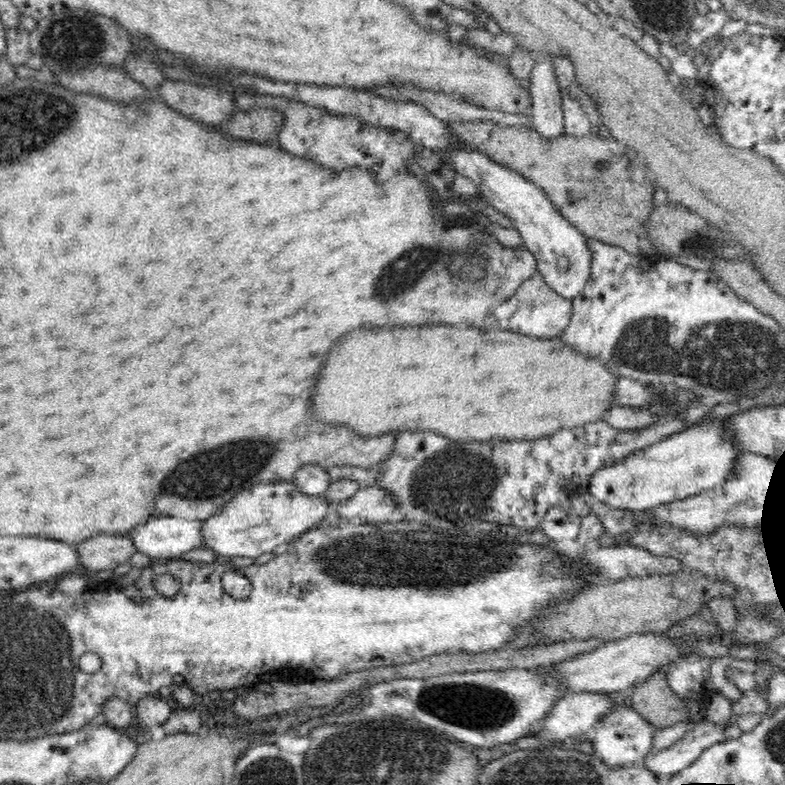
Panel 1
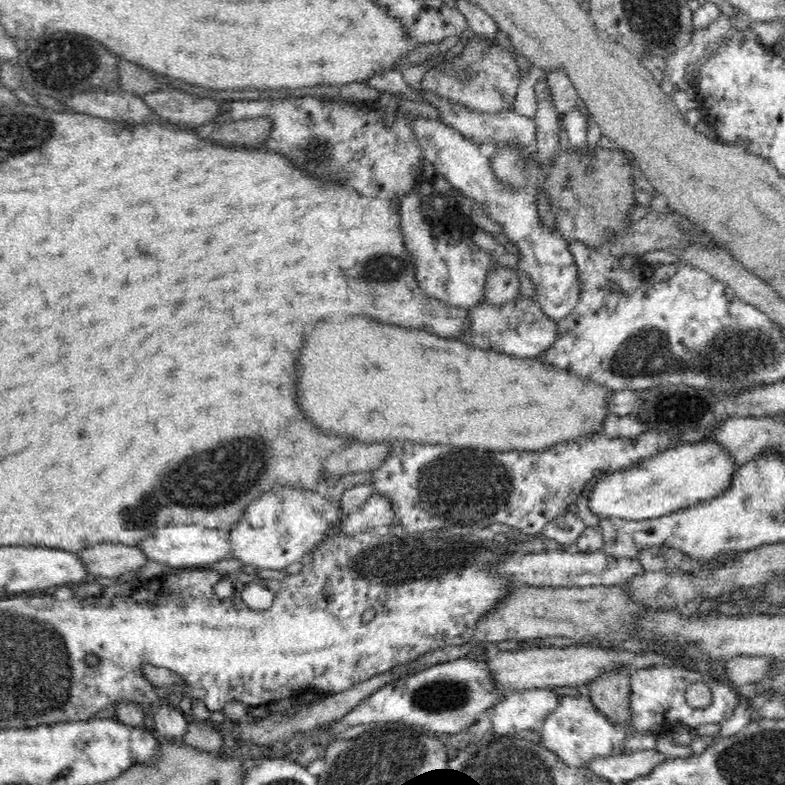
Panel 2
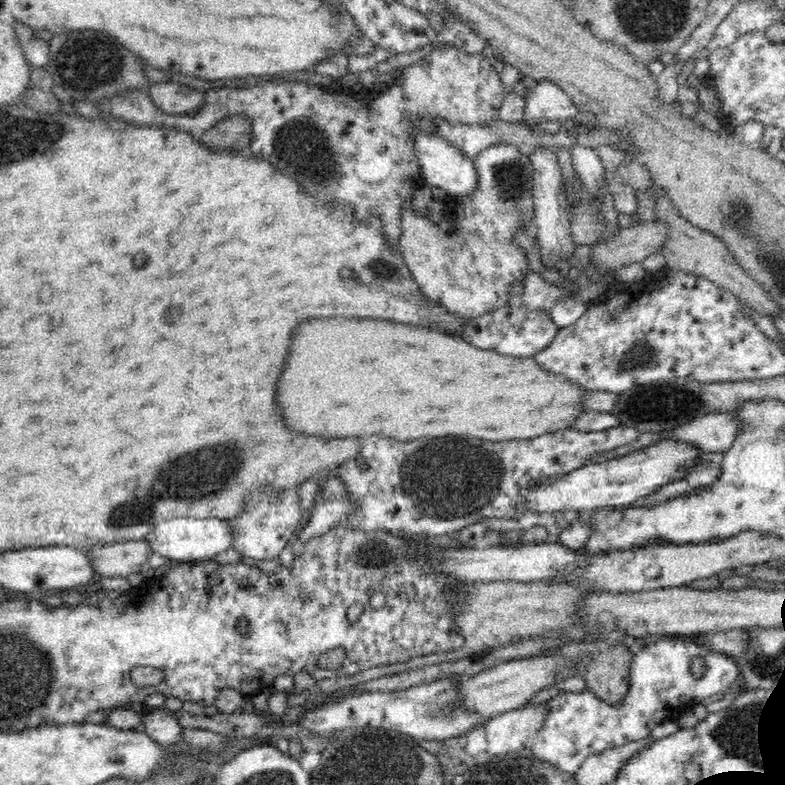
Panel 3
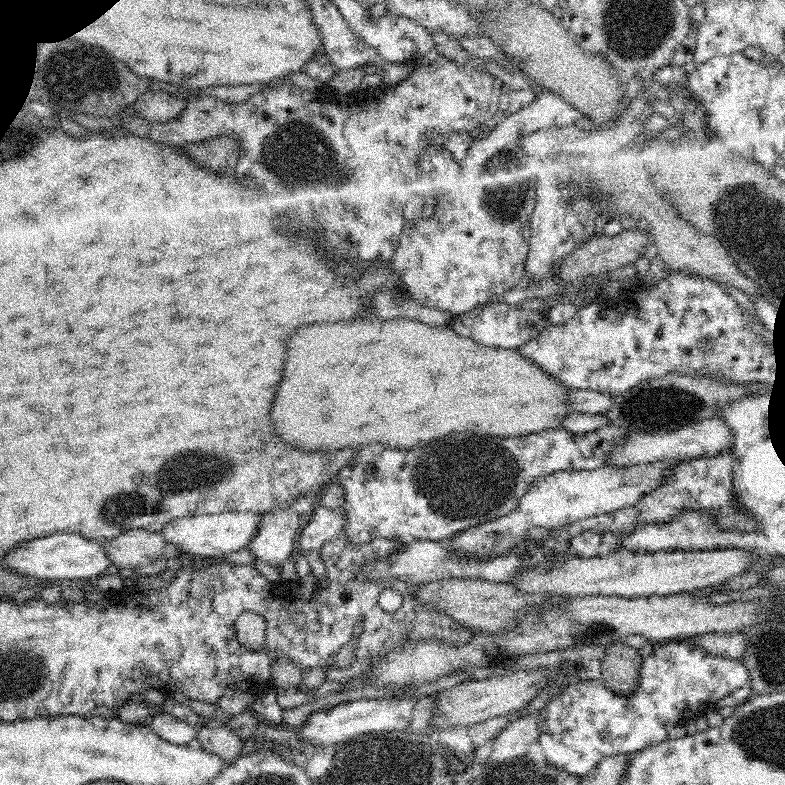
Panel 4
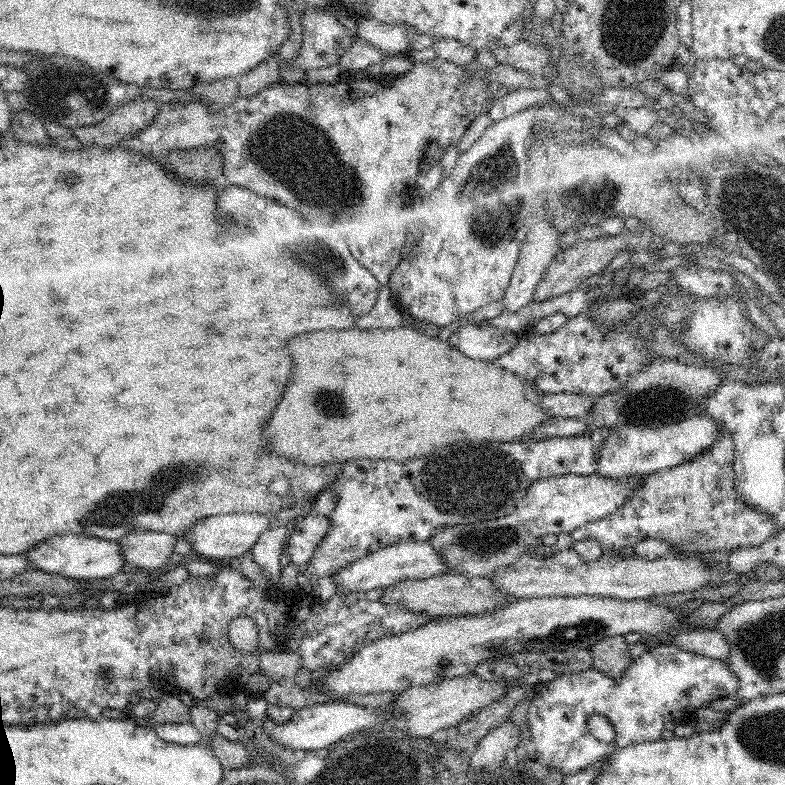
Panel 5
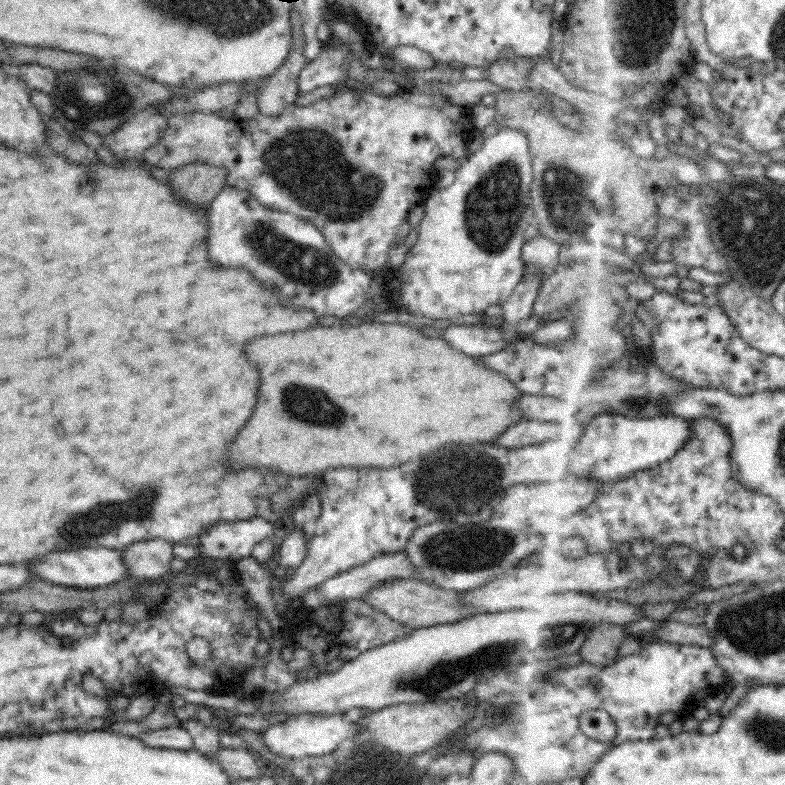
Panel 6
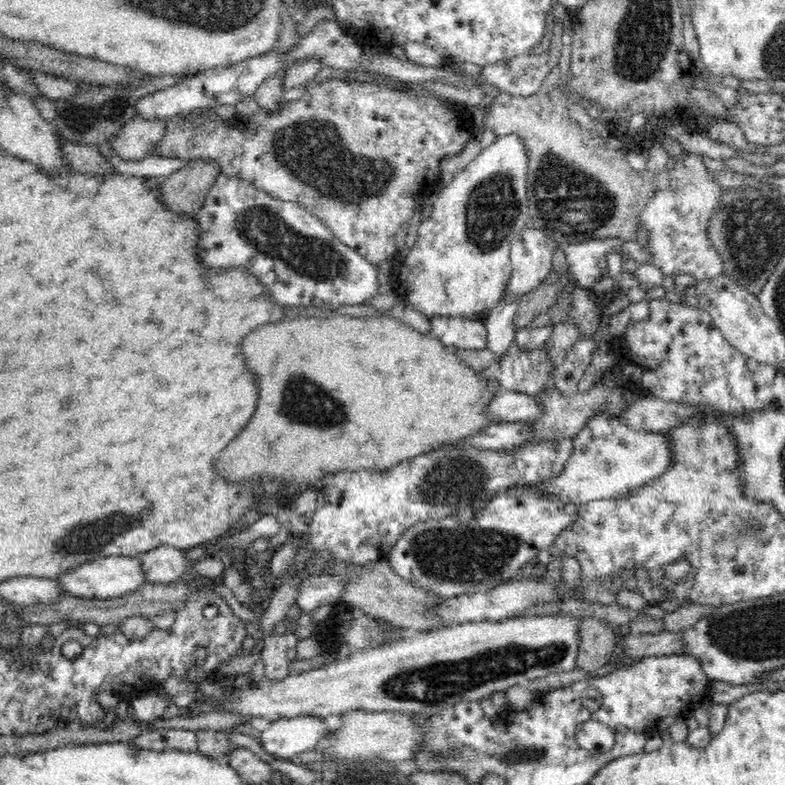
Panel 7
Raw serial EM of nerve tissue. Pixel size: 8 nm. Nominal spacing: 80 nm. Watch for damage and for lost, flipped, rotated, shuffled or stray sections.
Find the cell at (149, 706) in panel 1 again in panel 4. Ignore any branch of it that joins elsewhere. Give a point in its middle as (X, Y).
(166, 727)

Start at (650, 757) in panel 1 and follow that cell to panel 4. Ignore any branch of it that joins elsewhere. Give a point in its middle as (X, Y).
(600, 783)

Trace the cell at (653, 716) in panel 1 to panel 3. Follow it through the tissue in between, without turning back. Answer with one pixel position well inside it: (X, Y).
(608, 673)

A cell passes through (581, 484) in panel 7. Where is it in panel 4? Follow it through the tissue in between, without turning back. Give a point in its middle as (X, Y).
(707, 438)

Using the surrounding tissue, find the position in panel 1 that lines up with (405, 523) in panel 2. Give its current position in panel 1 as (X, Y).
(389, 523)

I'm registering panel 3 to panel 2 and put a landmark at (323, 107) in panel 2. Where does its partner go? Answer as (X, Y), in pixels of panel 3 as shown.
(303, 97)

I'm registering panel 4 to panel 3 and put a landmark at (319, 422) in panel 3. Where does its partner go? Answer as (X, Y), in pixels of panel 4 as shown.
(327, 426)

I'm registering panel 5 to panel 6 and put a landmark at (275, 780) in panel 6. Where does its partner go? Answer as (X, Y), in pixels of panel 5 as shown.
(273, 776)

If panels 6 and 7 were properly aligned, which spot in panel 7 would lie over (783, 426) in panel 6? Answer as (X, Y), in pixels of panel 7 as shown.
(783, 440)

